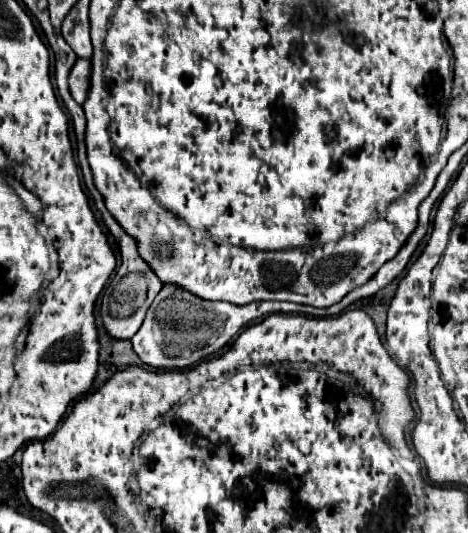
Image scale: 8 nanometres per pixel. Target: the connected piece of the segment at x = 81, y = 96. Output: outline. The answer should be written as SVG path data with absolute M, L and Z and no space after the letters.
M77 60L71 74L69 74L69 90L71 90L71 96L77 104L83 104L87 100L87 94L89 94L89 60Z

